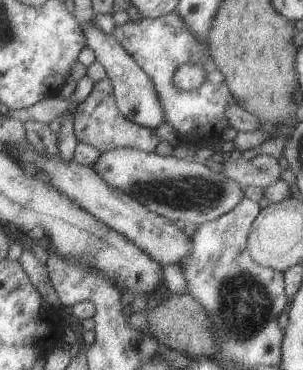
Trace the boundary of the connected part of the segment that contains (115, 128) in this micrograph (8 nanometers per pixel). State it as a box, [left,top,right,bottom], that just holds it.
[73,77,160,153]

